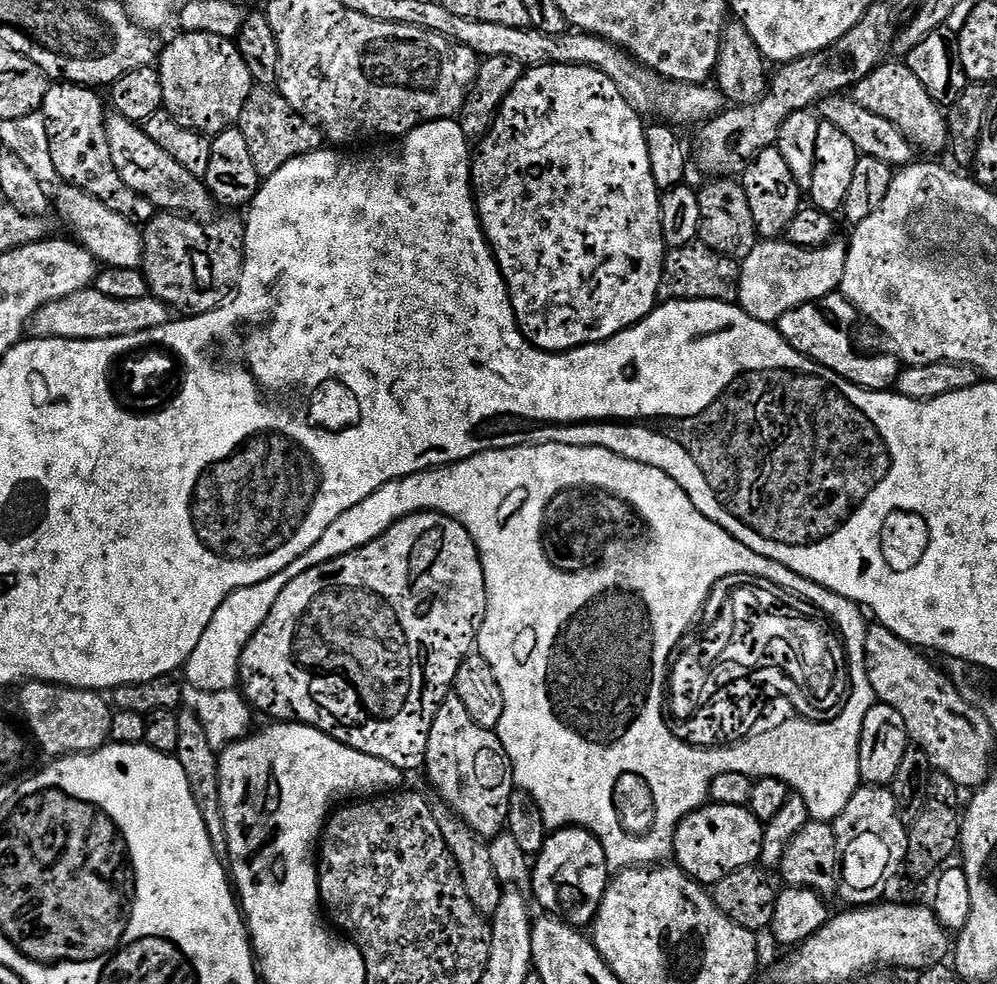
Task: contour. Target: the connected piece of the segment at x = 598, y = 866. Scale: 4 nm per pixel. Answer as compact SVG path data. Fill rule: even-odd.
M557 828L540 848L530 872L530 888L536 891L545 913L567 920L573 928L591 925L608 888L610 865L600 839L586 828Z

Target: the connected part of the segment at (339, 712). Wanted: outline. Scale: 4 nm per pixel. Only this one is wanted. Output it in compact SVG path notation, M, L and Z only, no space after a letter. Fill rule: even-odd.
M431 510L414 512L402 518L397 524L392 524L390 530L383 532L374 542L348 554L342 554L333 560L327 560L325 564L314 566L298 574L298 578L288 583L282 590L282 594L278 594L278 600L266 614L266 620L262 622L262 626L252 635L252 641L244 647L244 653L240 659L243 696L253 709L261 708L266 715L273 716L271 718L273 721L308 724L311 728L335 737L338 742L349 744L351 748L362 754L382 758L390 762L390 766L399 768L405 774L411 774L415 768L425 767L428 731L438 714L441 702L448 699L450 689L455 685L456 675L462 662L473 651L476 634L480 621L484 619L487 605L486 578L482 570L480 551L476 548L472 535L454 518L443 516L441 512ZM334 568L352 568L352 570L342 572L342 576L336 578L338 584L332 584Z

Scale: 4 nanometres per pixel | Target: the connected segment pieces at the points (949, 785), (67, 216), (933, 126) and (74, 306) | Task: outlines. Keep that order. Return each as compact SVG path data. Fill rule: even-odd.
M933 771L928 777L926 786L927 798L924 800L924 809L918 818L908 828L908 858L906 872L918 879L924 880L935 877L949 863L948 860L958 848L960 839L960 818L962 815L961 789L949 776ZM948 860L948 861L947 861Z
M71 186L61 187L61 192L54 196L54 208L59 219L72 227L71 235L90 253L101 265L110 268L140 268L144 258L144 234L131 220L122 218L122 214L114 214L110 206L98 202L89 192Z
M881 62L868 76L853 84L850 89L852 99L874 110L874 114L894 122L894 126L898 126L898 130L902 130L902 134L906 134L909 142L921 153L945 151L948 148L948 118L945 109L934 98L930 98L930 94L926 94L926 86L918 82L914 70L910 70L907 63L888 63Z
M85 290L42 306L32 315L26 332L29 337L38 340L101 340L115 336L135 337L142 330L150 330L168 323L173 316L173 309L151 294L133 300L119 300L106 298L106 294L95 290Z

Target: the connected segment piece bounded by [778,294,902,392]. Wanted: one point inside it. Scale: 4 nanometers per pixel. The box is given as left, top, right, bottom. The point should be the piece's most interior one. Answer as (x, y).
(823, 331)

